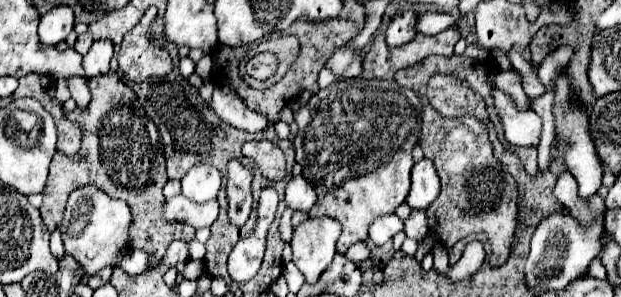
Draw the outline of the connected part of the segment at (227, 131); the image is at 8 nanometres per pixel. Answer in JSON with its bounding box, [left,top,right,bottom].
[129,52,289,180]

